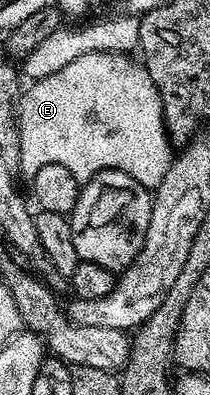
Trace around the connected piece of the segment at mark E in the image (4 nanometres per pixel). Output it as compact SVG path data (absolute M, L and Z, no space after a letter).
M113 52L87 53L65 69L32 82L31 88L20 94L21 153L17 168L20 176L33 177L45 169L45 165L65 165L65 169L80 181L92 179L99 171L120 171L129 173L133 181L148 189L161 185L173 158L173 144L167 137L157 85L153 85L153 77L149 77L142 62L135 60L134 63L133 59Z

